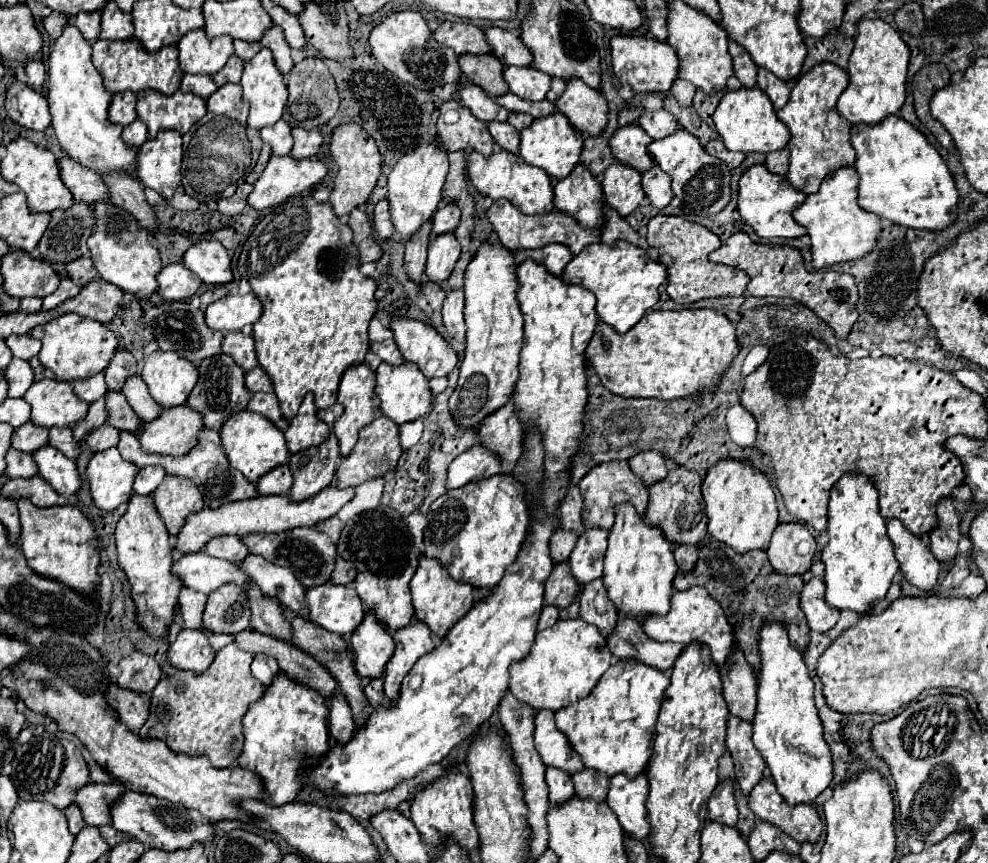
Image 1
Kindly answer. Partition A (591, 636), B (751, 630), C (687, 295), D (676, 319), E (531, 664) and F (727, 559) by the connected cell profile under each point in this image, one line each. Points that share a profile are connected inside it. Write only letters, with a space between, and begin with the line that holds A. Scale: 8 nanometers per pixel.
A E
B F
C
D

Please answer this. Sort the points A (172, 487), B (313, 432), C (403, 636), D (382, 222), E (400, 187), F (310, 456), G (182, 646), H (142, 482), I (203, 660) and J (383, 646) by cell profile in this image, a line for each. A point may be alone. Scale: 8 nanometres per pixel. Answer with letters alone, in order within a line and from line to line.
A
B
C
D
E
F
G I
H
J

